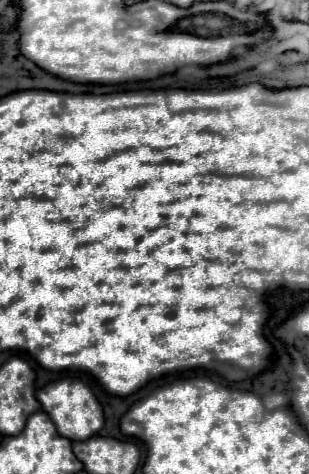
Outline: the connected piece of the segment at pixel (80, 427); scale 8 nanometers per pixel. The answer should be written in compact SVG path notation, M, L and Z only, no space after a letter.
M58 380L58 382L50 382L46 384L42 390L36 392L36 400L40 402L42 410L52 418L52 422L56 424L56 430L60 436L76 442L76 440L88 440L94 434L98 434L98 430L104 424L104 416L102 416L102 408L96 400L96 396L92 394L92 390L80 382L80 380Z

